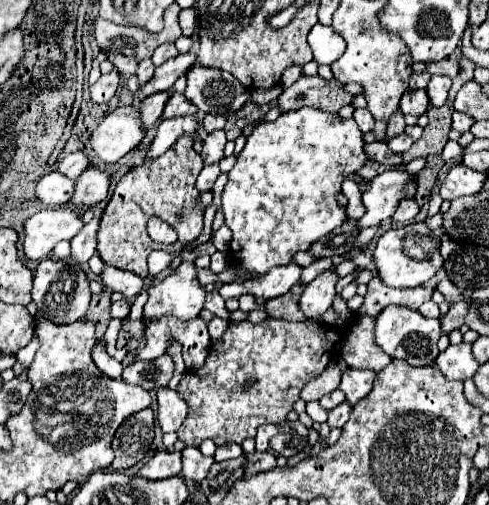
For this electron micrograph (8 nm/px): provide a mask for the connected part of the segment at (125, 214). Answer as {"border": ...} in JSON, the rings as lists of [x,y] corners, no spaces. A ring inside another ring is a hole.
{"border":[[[179,139],[171,151],[163,153],[159,159],[147,165],[133,167],[127,175],[121,177],[121,181],[115,187],[115,193],[105,207],[101,225],[99,225],[99,257],[105,265],[127,269],[137,273],[139,277],[147,277],[147,257],[153,249],[161,249],[167,253],[179,253],[185,243],[199,237],[203,229],[203,211],[195,211],[195,199],[199,191],[195,189],[195,179],[203,167],[203,159],[195,149],[191,147],[191,139]],[[149,217],[159,217],[165,223],[169,223],[179,239],[173,245],[163,245],[151,241],[147,235],[147,221]]]}

